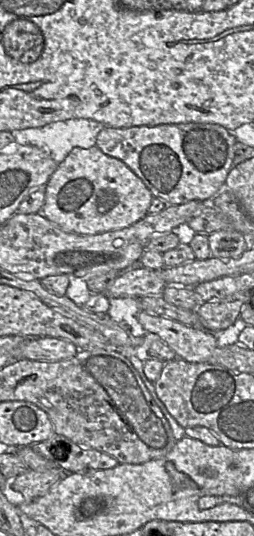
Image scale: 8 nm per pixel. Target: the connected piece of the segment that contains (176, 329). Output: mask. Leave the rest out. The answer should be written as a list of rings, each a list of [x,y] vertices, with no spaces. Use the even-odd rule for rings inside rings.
[[[144,310],[139,312],[138,321],[147,333],[158,335],[180,359],[189,363],[213,361],[213,353],[219,345],[218,335]]]

